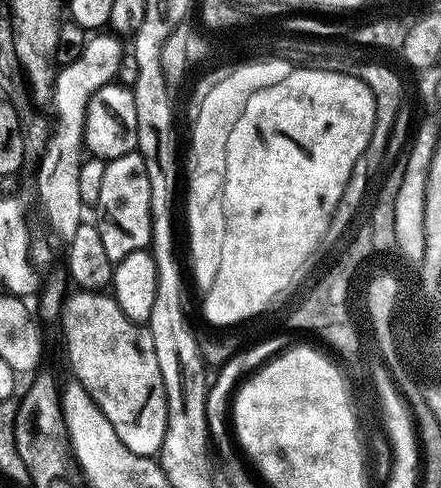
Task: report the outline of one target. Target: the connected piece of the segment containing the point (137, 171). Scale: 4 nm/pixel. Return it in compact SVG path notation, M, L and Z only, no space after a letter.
M137 151L106 162L103 185L99 185L99 210L103 245L113 264L116 265L120 259L131 253L146 250L152 244L151 181L147 177L147 165Z

